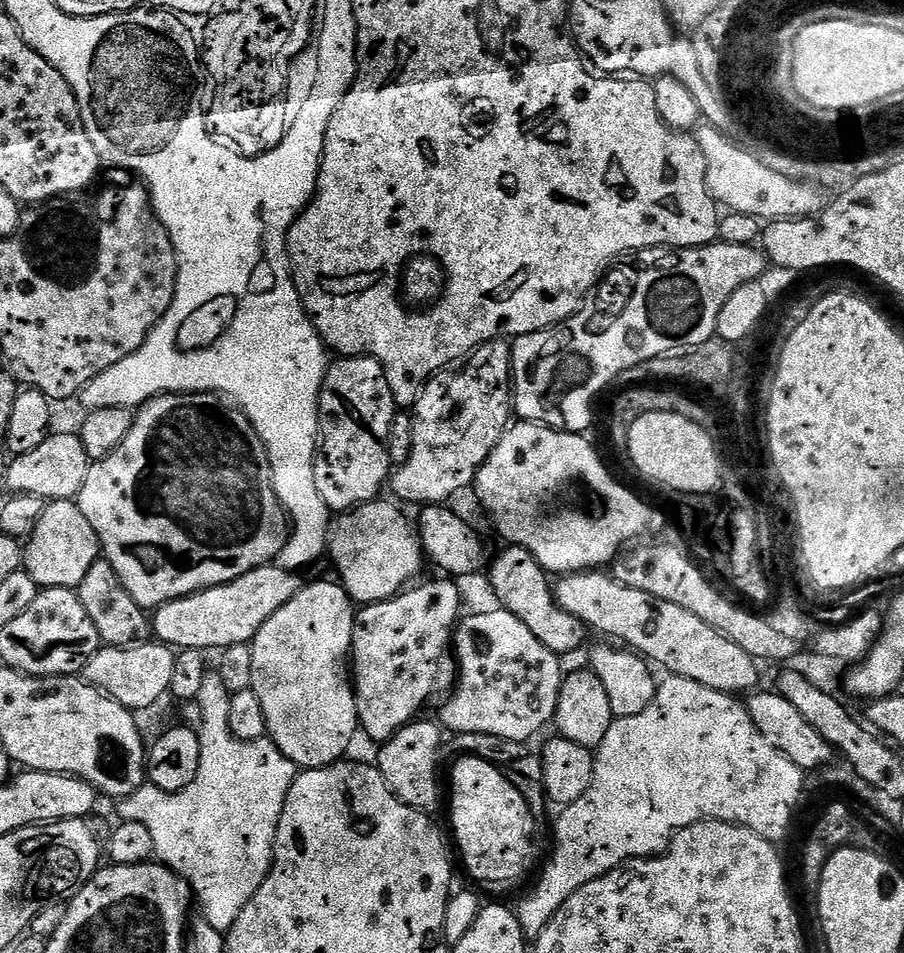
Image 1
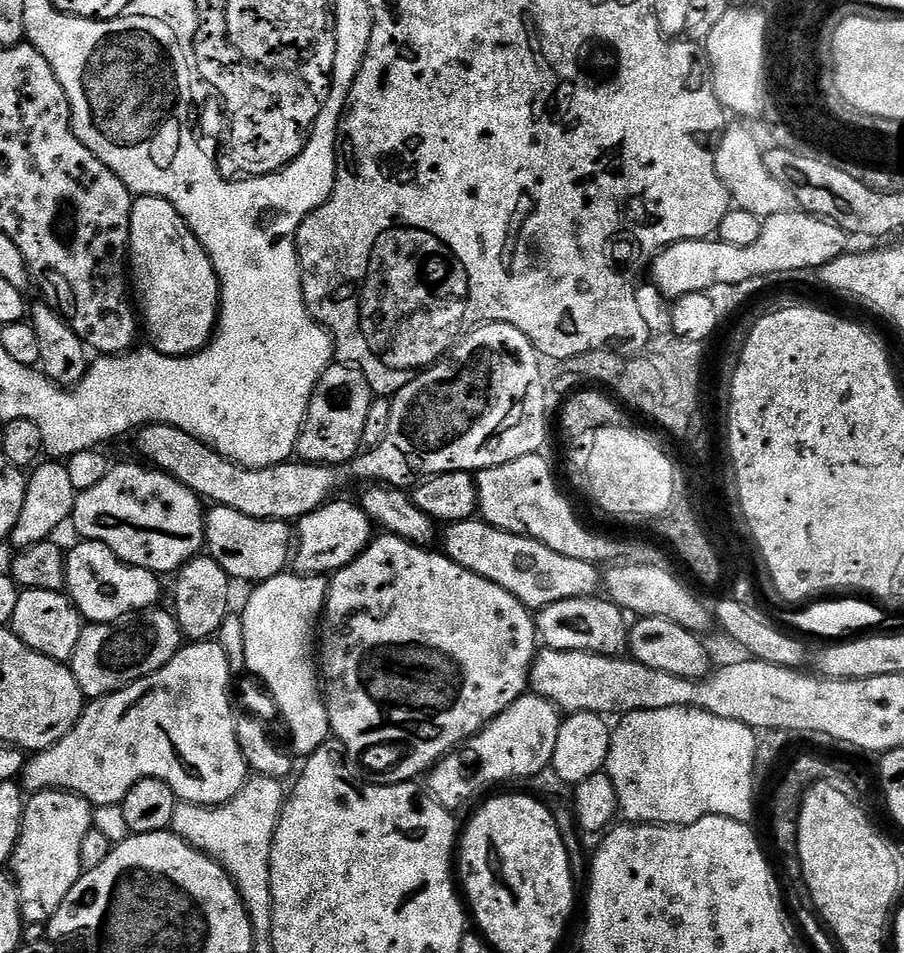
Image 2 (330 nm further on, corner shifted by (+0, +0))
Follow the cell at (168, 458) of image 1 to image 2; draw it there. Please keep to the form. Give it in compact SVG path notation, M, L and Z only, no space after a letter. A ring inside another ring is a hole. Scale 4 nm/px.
M140 464L109 467L106 478L102 478L98 486L90 486L90 490L77 495L70 524L71 527L76 527L77 537L80 540L93 540L110 546L110 550L114 550L117 558L125 564L133 564L157 574L165 574L164 572L172 574L183 568L188 561L201 555L205 547L206 508L200 497L191 492L185 484L178 482L166 472Z

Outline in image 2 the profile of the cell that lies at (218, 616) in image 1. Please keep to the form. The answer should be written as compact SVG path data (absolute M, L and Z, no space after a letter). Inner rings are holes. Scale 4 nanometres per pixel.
M80 540L72 549L70 547L67 549L66 580L68 582L66 592L72 603L75 604L85 621L94 624L109 624L115 620L122 620L126 616L131 616L133 612L145 612L147 608L157 607L161 603L161 577L145 568L125 564L124 561L117 558L114 550L110 550L110 546L106 546L102 542Z

